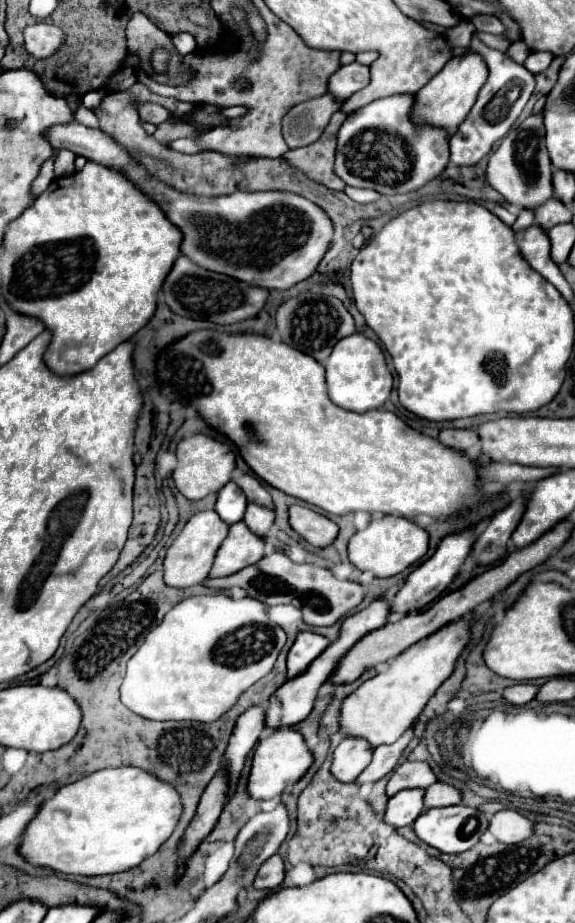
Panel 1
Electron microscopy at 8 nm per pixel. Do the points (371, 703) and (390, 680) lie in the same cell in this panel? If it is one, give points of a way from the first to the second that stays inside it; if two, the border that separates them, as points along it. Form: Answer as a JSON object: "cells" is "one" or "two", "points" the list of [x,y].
{"cells":"one","points":[[379,686]]}

